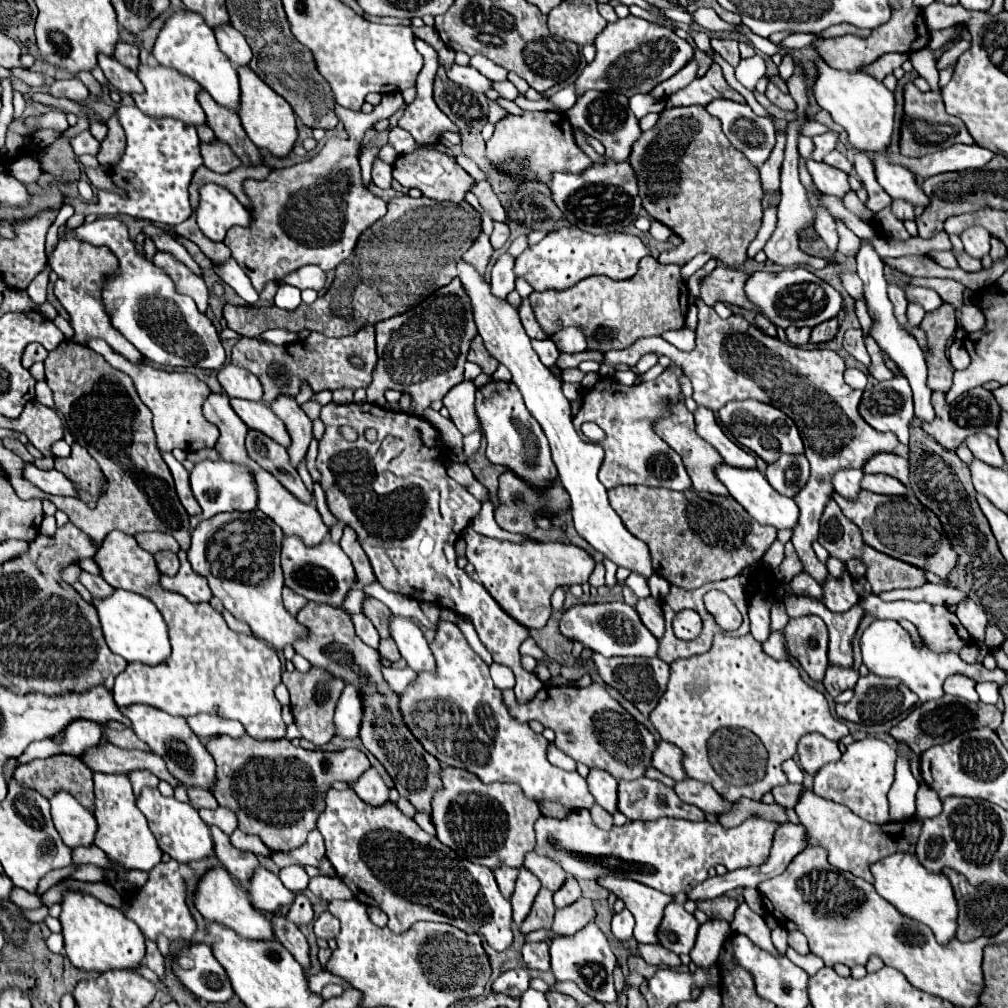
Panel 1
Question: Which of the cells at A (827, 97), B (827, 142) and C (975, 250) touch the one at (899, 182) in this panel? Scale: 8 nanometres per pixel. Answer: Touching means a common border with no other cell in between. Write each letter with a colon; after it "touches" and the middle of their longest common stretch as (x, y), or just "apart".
A: touches (878, 153)
B: apart
C: apart

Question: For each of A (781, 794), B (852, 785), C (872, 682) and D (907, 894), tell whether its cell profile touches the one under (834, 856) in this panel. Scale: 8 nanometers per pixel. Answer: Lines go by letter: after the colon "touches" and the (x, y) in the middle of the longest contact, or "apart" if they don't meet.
A: touches (798, 797)
B: touches (849, 809)
C: apart
D: touches (884, 857)

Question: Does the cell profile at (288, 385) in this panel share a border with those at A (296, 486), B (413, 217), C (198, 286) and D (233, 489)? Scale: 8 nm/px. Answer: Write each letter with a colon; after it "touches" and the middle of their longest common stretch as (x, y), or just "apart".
A: apart
B: touches (341, 337)
C: apart
D: apart

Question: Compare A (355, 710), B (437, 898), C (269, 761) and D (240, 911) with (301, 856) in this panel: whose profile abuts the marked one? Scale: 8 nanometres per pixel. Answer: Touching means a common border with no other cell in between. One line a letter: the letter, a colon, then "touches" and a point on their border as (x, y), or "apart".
A: apart
B: touches (323, 839)
C: touches (296, 847)
D: apart

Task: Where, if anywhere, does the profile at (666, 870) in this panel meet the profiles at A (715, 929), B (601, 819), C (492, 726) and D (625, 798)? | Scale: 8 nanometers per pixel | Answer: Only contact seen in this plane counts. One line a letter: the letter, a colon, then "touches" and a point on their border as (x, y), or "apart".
A: apart
B: touches (596, 825)
C: touches (580, 808)
D: touches (668, 816)

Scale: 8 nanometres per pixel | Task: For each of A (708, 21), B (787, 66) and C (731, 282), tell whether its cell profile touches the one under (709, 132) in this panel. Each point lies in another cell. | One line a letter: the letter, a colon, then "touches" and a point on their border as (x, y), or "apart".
A: apart
B: apart
C: touches (729, 266)

